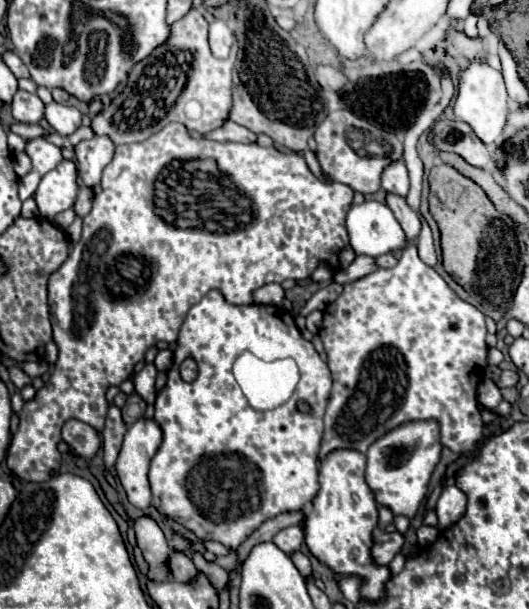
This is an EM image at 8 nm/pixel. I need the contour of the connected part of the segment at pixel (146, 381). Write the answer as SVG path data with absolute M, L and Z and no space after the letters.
M147 363L135 377L135 393L139 393L147 403L155 401L155 377L157 377L157 369L153 363Z

